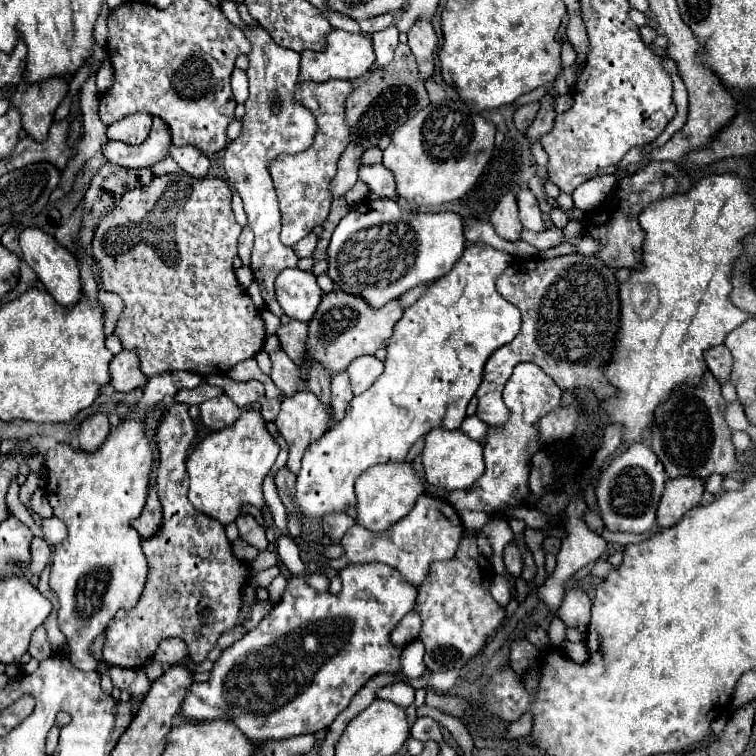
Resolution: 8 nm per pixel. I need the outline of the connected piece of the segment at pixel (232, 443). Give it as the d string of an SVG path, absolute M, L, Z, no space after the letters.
M244 409L234 425L210 433L192 447L186 461L190 475L190 503L194 509L214 517L222 525L232 523L240 515L240 507L244 503L250 503L256 509L264 509L266 503L262 497L262 479L272 469L278 453L280 445L266 431L262 413Z

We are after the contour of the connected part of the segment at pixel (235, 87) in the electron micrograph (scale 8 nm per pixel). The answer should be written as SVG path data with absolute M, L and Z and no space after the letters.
M236 69L232 73L232 91L234 91L234 97L236 97L238 103L246 101L246 97L248 97L248 77L240 69Z

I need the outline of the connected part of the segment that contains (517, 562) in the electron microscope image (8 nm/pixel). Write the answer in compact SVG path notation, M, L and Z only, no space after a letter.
M510 541L504 547L504 567L514 577L518 577L520 571L522 571L522 555L520 555L520 549L518 549L518 545L514 541Z

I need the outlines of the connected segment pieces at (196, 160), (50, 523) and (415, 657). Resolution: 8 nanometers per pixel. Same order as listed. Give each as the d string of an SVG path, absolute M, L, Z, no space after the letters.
M186 145L186 147L172 147L170 149L170 157L178 163L178 167L188 173L190 177L206 177L208 175L208 169L210 169L210 161L206 159L206 155L192 147L192 145Z
M48 517L42 519L42 531L46 535L46 541L50 545L58 545L66 537L66 525L58 517Z
M420 641L408 643L402 653L402 673L412 679L418 679L424 671L422 657L424 657L424 645L420 645Z

